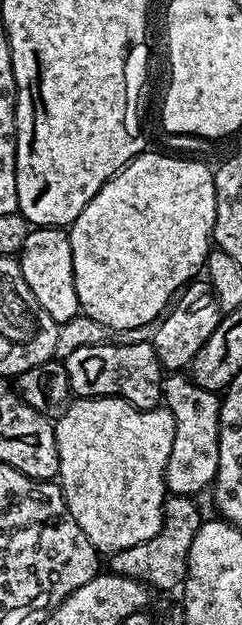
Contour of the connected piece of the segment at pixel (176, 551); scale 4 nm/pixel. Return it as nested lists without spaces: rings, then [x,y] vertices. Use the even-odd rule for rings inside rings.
[[[169,495],[164,501],[164,526],[160,532],[138,546],[111,553],[111,571],[117,576],[129,576],[131,580],[141,581],[152,590],[179,589],[188,579],[190,542],[194,542],[194,534],[198,534],[202,523],[200,508],[196,503],[197,501],[190,496]]]

